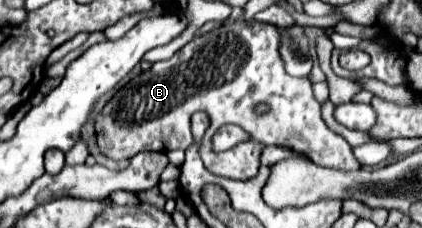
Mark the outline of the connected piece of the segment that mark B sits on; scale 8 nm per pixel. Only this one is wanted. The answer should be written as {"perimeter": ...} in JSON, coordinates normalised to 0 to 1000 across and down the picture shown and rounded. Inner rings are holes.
{"perimeter":[[[557,92],[557,101],[538,101],[538,110],[528,110],[528,118],[519,118],[519,127],[500,136],[500,145],[491,145],[491,154],[462,162],[453,189],[443,189],[434,215],[424,215],[405,259],[363,276],[363,294],[358,294],[348,320],[334,320],[329,338],[310,346],[310,355],[306,355],[306,364],[301,364],[301,373],[296,373],[296,382],[291,382],[291,390],[287,390],[287,399],[282,399],[282,408],[258,443],[258,452],[254,452],[254,469],[239,487],[239,504],[235,504],[230,539],[225,539],[230,583],[235,583],[235,654],[239,654],[239,671],[254,680],[254,689],[263,689],[263,697],[273,697],[273,706],[287,706],[287,697],[310,697],[310,689],[320,689],[320,680],[334,671],[334,662],[405,662],[405,654],[443,654],[443,645],[453,636],[453,618],[457,618],[457,610],[453,610],[453,566],[448,566],[453,504],[457,504],[462,487],[486,487],[486,496],[495,496],[500,548],[495,548],[495,566],[491,566],[491,583],[486,583],[486,601],[481,601],[481,627],[476,627],[476,654],[472,654],[472,662],[476,662],[476,689],[481,689],[486,732],[509,768],[533,768],[533,776],[547,776],[547,785],[557,789],[583,789],[609,768],[616,732],[614,715],[609,715],[614,689],[604,680],[604,654],[585,636],[590,618],[604,627],[604,636],[628,636],[628,645],[637,645],[637,636],[661,636],[661,645],[694,654],[694,662],[704,662],[704,671],[718,671],[723,689],[732,689],[742,715],[751,715],[751,724],[761,724],[761,732],[818,741],[818,750],[855,741],[860,724],[841,697],[832,636],[827,636],[813,601],[803,601],[799,583],[789,583],[789,575],[770,548],[770,531],[761,522],[761,461],[756,461],[756,443],[751,443],[746,417],[742,417],[742,390],[737,390],[737,355],[732,355],[732,338],[690,338],[690,329],[680,329],[680,311],[675,311],[675,276],[671,276],[666,232],[661,232],[661,180],[666,180],[666,154],[661,154],[661,127],[656,127],[652,110],[614,101],[614,92]],[[614,452],[633,452],[642,478],[637,478],[628,504],[604,504],[600,478],[604,478],[604,461],[614,461]],[[543,539],[576,557],[576,575],[585,575],[595,610],[590,610],[590,618],[576,618],[576,627],[566,627],[566,636],[557,636],[557,645],[547,645],[547,654],[538,654],[538,662],[524,662],[524,671],[505,667],[505,592],[509,592],[528,548],[543,548]]]}

